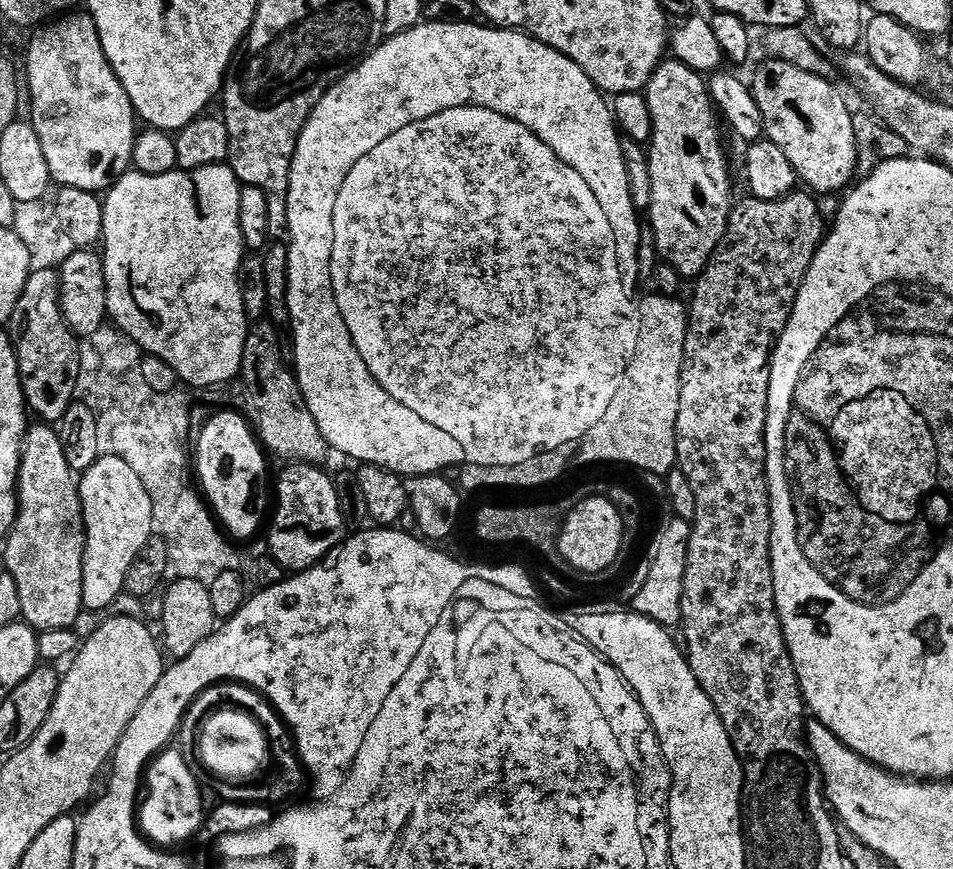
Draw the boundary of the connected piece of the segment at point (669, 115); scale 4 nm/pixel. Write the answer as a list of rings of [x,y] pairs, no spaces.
[[[675,58],[665,59],[650,78],[646,89],[650,118],[652,119],[652,138],[646,145],[650,162],[650,206],[646,216],[650,218],[653,238],[659,259],[678,270],[681,278],[699,277],[704,267],[716,253],[716,247],[728,229],[728,215],[732,213],[732,180],[728,177],[728,160],[724,157],[724,144],[716,129],[718,112],[709,95],[709,85],[701,73]]]

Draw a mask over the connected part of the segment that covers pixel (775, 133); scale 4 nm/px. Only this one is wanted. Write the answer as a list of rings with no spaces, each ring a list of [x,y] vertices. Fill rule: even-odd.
[[[768,58],[764,62],[765,64],[757,70],[756,77],[750,80],[752,94],[757,100],[758,109],[762,112],[764,136],[772,140],[774,146],[782,150],[782,154],[786,154],[790,166],[794,166],[799,183],[805,189],[816,194],[843,193],[853,183],[852,176],[857,175],[858,150],[852,121],[853,109],[848,109],[843,94],[835,88],[831,79],[806,73],[798,66],[782,60]]]

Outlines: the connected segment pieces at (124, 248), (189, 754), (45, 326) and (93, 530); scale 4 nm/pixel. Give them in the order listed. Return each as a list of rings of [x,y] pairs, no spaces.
[[[227,163],[215,164],[199,168],[193,172],[177,170],[147,176],[135,170],[129,170],[121,180],[117,180],[103,197],[104,233],[102,239],[102,255],[104,257],[104,277],[106,278],[106,294],[108,295],[108,315],[111,323],[121,328],[139,346],[140,351],[162,358],[166,366],[171,366],[178,378],[192,388],[216,388],[219,384],[228,384],[240,376],[242,358],[246,350],[246,338],[250,327],[248,312],[244,309],[244,292],[240,289],[240,263],[246,257],[242,230],[238,222],[238,206],[240,205],[240,179]]]
[[[252,694],[248,705],[228,704],[225,708],[212,708],[209,712],[196,711],[185,715],[178,740],[184,743],[182,753],[194,778],[208,792],[217,792],[222,799],[237,800],[240,804],[280,804],[303,782],[306,772],[289,729],[276,709],[259,695]]]
[[[57,269],[33,270],[30,274],[26,290],[22,290],[22,298],[18,298],[18,306],[14,306],[12,311],[10,335],[16,348],[25,405],[30,409],[31,415],[41,421],[59,422],[78,396],[76,387],[80,377],[80,340],[75,332],[68,329],[68,323],[62,314],[60,273]]]
[[[101,455],[90,470],[82,473],[78,483],[84,511],[84,606],[89,613],[100,612],[122,596],[126,570],[153,537],[154,504],[146,486],[142,486],[142,478],[117,456]]]

